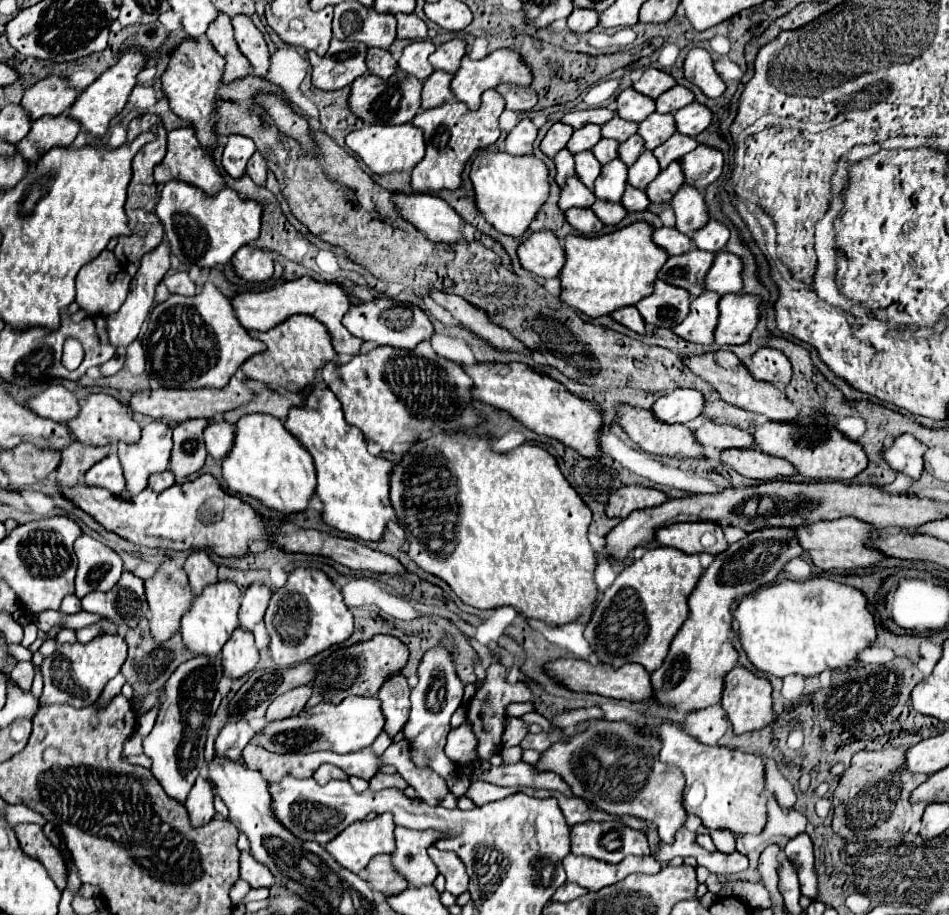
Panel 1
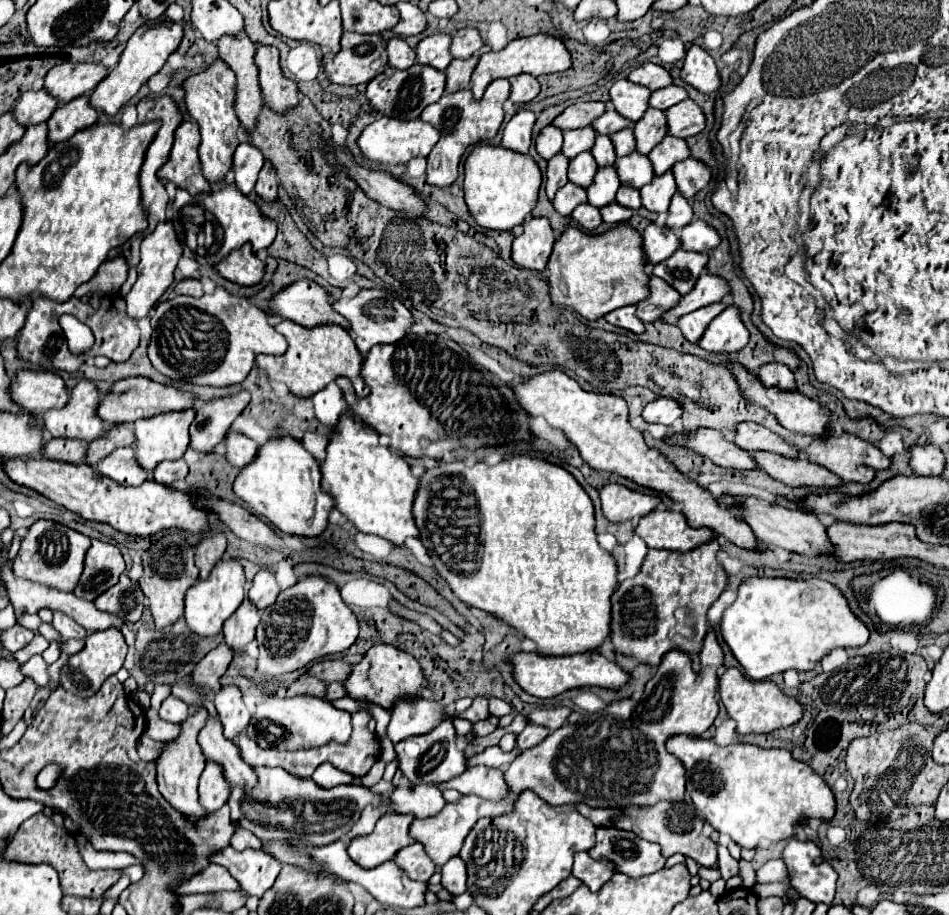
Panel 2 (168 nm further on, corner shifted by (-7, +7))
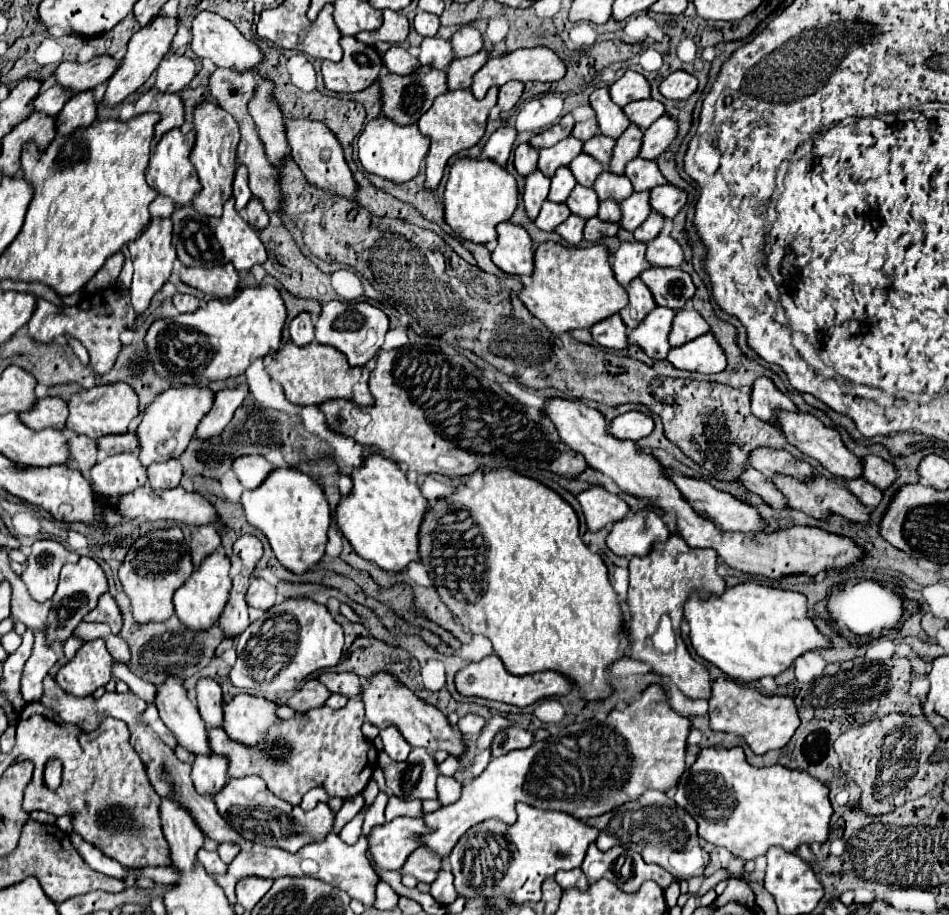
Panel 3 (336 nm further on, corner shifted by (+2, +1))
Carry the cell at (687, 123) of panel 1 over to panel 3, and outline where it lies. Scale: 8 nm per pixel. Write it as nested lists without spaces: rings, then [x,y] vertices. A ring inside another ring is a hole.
[[[662,114],[648,130],[644,130],[644,142],[640,156],[642,158],[658,158],[678,136],[678,120],[670,114]]]

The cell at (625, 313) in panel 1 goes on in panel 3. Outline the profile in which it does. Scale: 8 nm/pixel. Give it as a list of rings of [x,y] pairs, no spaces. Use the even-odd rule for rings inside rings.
[[[614,314],[590,328],[594,340],[610,350],[622,350],[628,346],[628,328],[624,326],[620,314]]]

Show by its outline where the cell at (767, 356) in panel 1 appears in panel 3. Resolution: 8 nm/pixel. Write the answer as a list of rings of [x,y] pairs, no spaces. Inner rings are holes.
[[[762,376],[758,378],[758,382],[754,382],[752,386],[752,414],[756,414],[758,418],[762,418],[764,422],[776,424],[774,414],[778,410],[796,410],[796,404],[784,396],[770,378]]]

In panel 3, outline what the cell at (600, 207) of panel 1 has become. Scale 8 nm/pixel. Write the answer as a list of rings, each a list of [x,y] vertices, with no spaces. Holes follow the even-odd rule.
[[[598,216],[588,218],[586,226],[584,226],[584,240],[588,242],[596,242],[602,236],[614,236],[618,232],[620,224],[614,222],[602,222]]]

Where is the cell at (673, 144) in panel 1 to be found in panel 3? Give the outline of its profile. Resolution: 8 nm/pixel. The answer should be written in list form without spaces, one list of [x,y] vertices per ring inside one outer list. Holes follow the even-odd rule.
[[[634,158],[628,166],[626,166],[626,172],[624,172],[630,182],[634,184],[634,190],[636,192],[642,192],[642,190],[652,190],[654,186],[666,182],[666,178],[662,176],[660,168],[658,168],[658,162],[656,160],[646,160],[646,158]]]

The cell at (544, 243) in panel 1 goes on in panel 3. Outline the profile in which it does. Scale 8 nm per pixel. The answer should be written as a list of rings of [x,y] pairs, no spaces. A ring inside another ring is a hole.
[[[512,222],[498,224],[498,246],[492,252],[492,262],[506,274],[532,276],[534,246],[530,234]]]

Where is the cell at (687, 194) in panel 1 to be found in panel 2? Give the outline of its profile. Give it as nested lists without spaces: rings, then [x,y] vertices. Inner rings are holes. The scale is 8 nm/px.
[[[675,194],[673,200],[671,200],[671,206],[669,206],[669,218],[667,218],[665,226],[673,228],[673,232],[677,234],[691,220],[693,220],[693,208],[691,208],[691,204],[681,194]]]

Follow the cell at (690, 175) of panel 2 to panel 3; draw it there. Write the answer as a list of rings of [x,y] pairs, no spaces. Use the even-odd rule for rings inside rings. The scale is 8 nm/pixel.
[[[668,182],[650,190],[652,208],[656,212],[660,212],[662,216],[666,216],[668,220],[672,220],[680,212],[680,208],[686,204],[686,200],[688,200],[688,192],[674,184],[668,184]]]

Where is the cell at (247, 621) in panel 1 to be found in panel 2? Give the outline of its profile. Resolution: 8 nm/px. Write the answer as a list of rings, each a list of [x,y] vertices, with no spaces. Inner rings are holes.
[[[261,570],[257,572],[257,576],[253,578],[253,586],[249,590],[249,600],[251,604],[255,604],[259,610],[265,610],[267,606],[271,606],[277,598],[277,594],[281,592],[275,576],[269,570]]]

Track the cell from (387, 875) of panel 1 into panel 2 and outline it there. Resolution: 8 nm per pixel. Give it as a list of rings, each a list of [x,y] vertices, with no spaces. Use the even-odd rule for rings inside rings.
[[[419,842],[399,850],[395,856],[395,862],[407,872],[407,876],[411,880],[419,880],[419,882],[427,882],[433,876],[433,872],[437,870],[433,860],[425,854],[423,844],[419,844]]]

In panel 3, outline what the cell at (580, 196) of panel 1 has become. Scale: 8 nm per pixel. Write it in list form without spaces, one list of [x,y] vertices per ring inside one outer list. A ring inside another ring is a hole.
[[[546,200],[542,210],[540,210],[540,214],[538,214],[538,218],[534,222],[536,222],[536,226],[540,230],[554,230],[568,216],[570,216],[570,210],[568,210],[566,204],[558,204],[558,202]]]

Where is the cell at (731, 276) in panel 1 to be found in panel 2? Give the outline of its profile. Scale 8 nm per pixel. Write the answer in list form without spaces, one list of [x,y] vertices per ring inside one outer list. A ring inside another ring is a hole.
[[[703,272],[703,276],[697,280],[695,288],[689,294],[681,296],[679,304],[675,304],[675,308],[667,310],[667,314],[663,314],[661,320],[665,320],[667,324],[677,324],[677,320],[683,314],[689,314],[689,312],[703,308],[707,304],[713,304],[713,302],[721,302],[725,296],[729,296],[729,284],[719,276],[711,276],[711,274]]]

